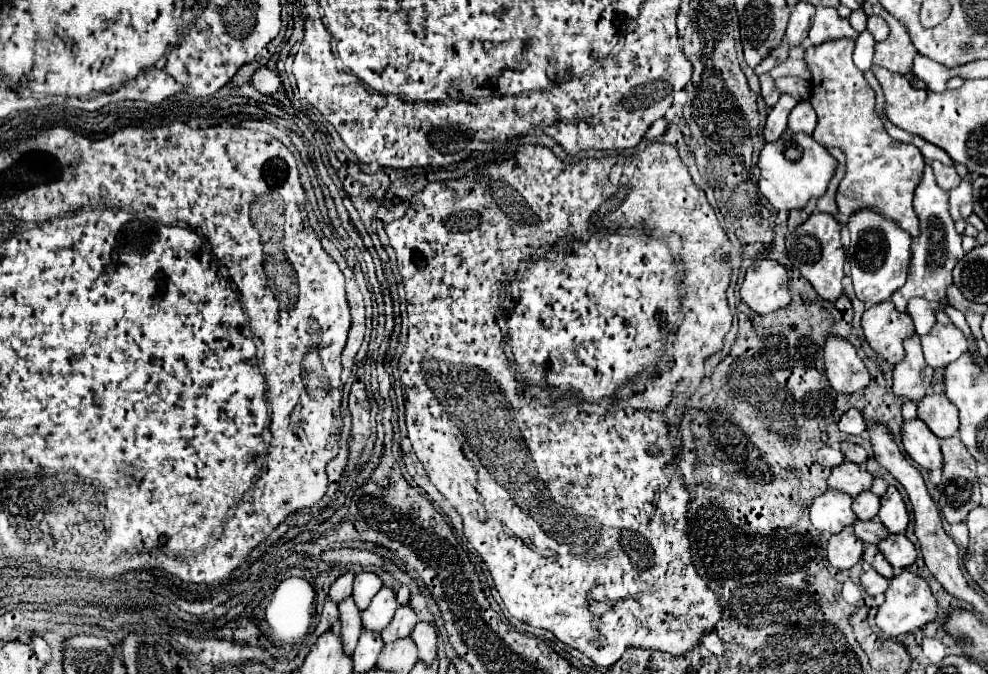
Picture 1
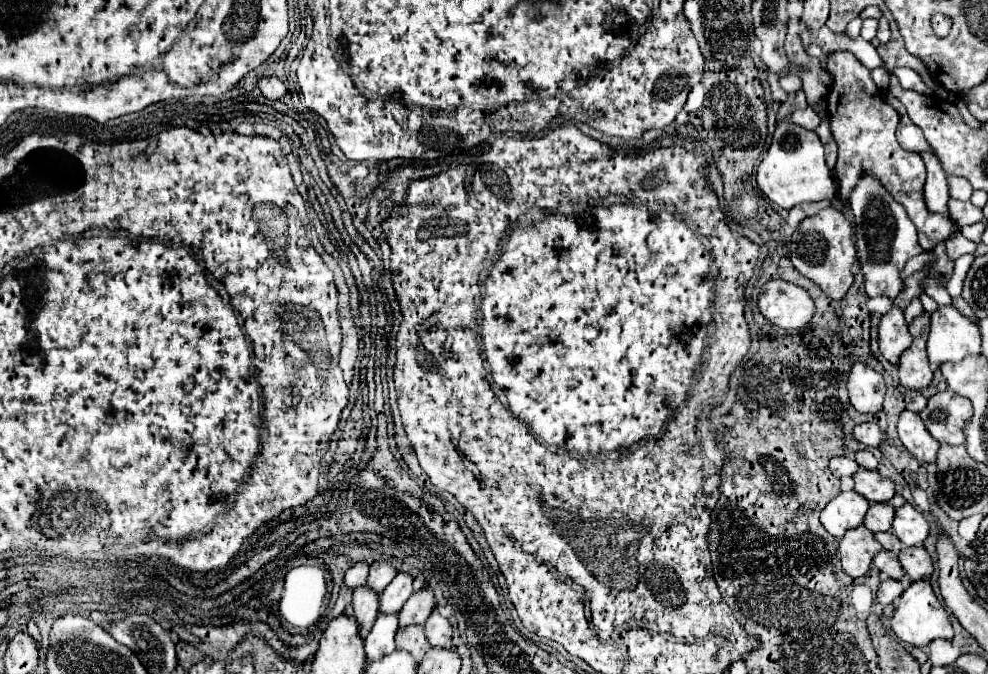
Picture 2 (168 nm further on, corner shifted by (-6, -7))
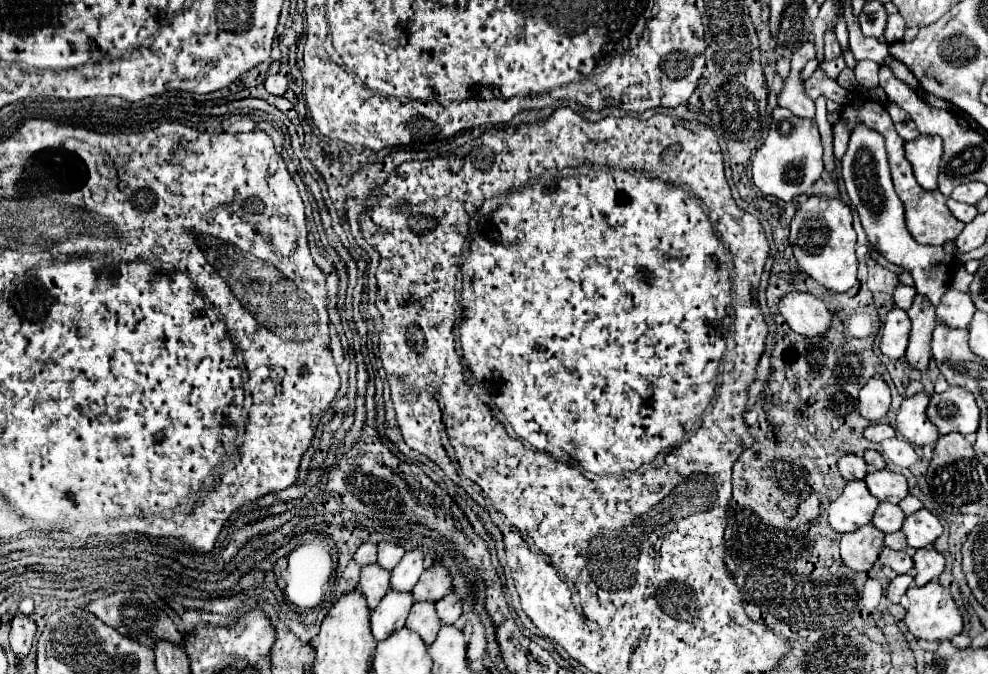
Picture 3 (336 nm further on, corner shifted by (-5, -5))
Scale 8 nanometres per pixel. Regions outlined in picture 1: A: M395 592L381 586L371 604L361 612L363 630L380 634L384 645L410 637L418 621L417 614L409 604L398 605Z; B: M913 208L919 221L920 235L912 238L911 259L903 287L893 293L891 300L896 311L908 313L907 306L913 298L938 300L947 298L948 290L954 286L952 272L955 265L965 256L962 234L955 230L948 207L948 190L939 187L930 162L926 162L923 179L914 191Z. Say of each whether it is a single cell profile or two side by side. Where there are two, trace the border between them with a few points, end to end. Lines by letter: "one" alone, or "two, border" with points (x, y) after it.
A: two, border (398, 605), (394, 610), (392, 619), (379, 633)
B: one

